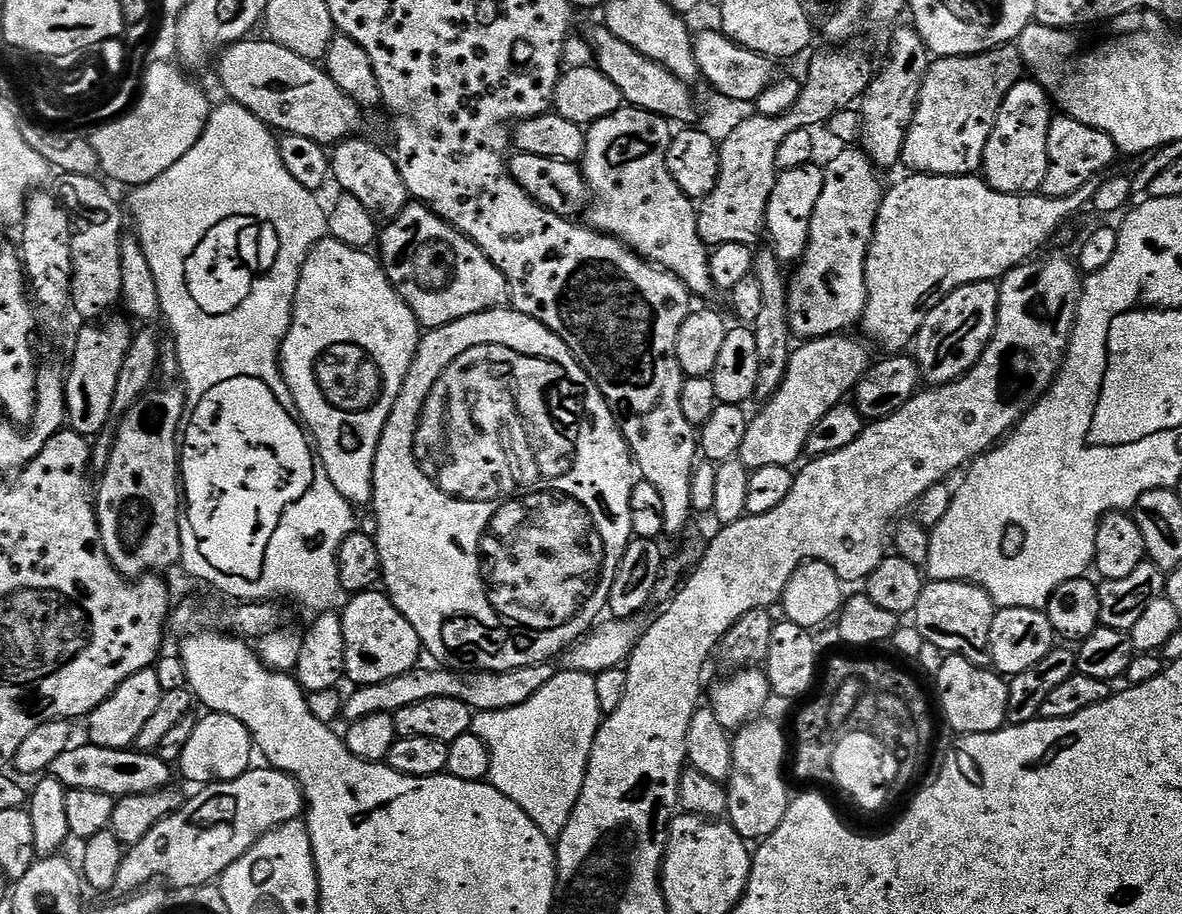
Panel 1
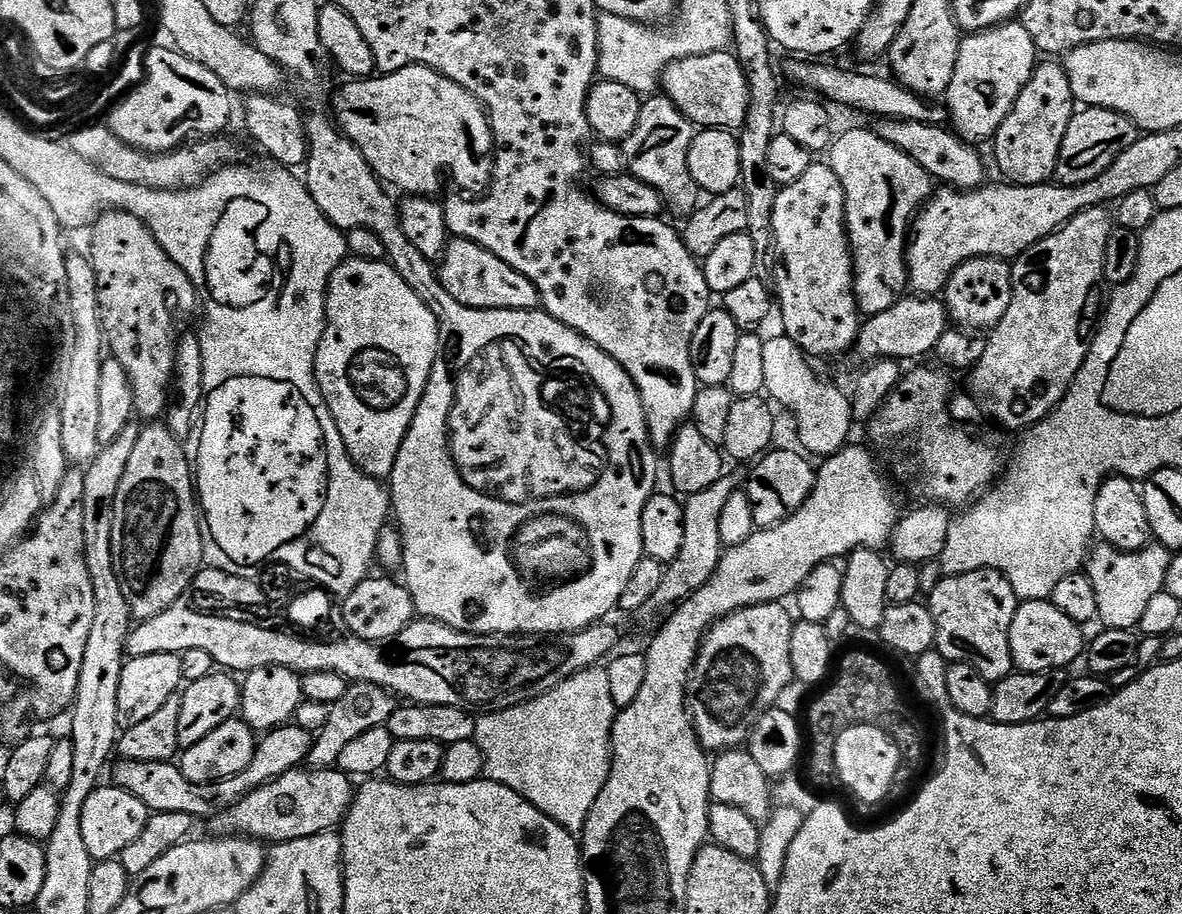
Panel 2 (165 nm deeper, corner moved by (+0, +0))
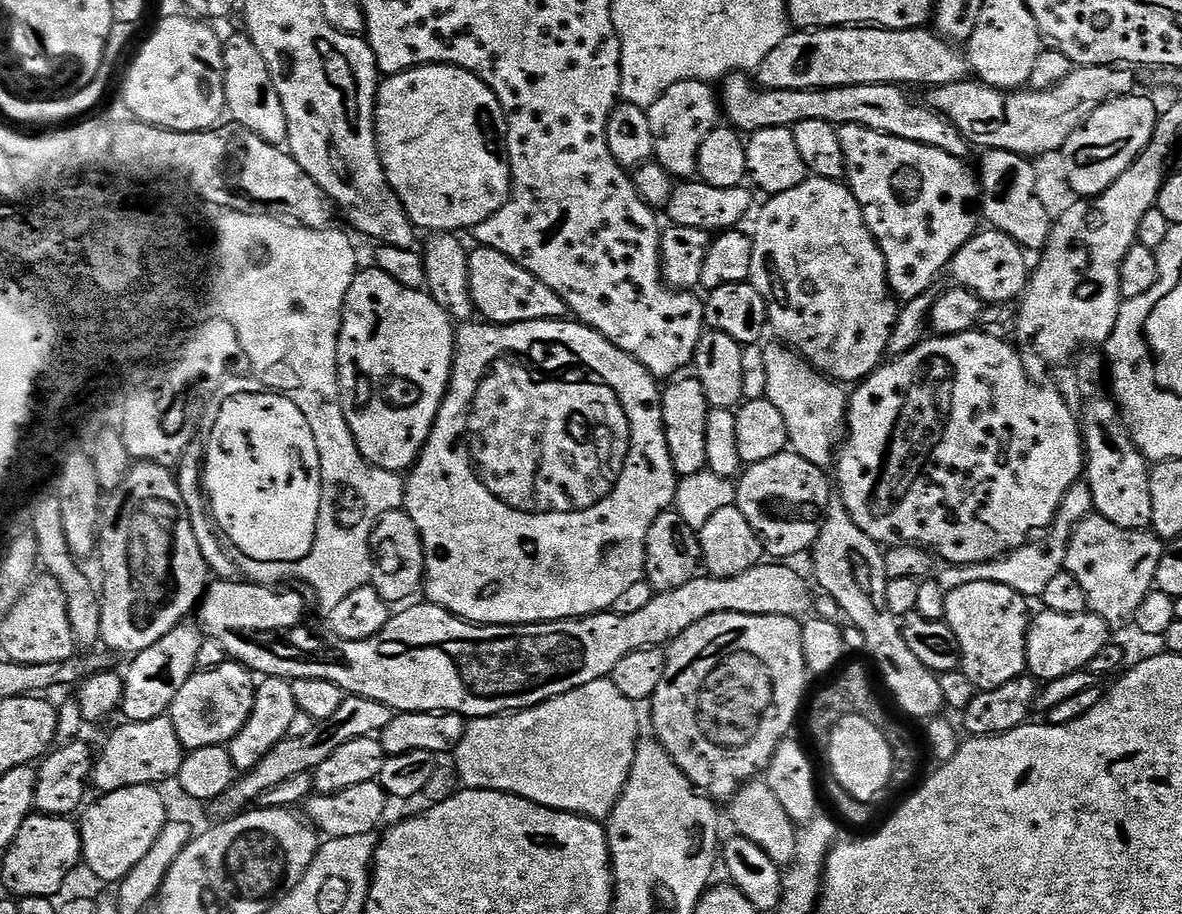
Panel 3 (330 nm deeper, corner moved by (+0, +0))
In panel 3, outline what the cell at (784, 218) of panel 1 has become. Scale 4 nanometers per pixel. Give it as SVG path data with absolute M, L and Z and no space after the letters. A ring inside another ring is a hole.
M809 175L794 190L786 190L777 196L768 196L765 199L764 209L760 212L760 217L756 220L756 229L751 229L752 257L750 258L750 283L756 287L758 294L766 302L768 311L768 323L771 331L777 332L779 339L791 349L795 349L814 368L823 373L831 381L860 382L872 375L880 367L885 359L890 334L896 324L896 313L898 311L897 301L894 299L892 290L888 286L888 271L882 250L878 242L870 234L870 230L864 221L864 215L860 209L859 202L854 198L851 188L847 183L837 180L826 180L817 176Z

